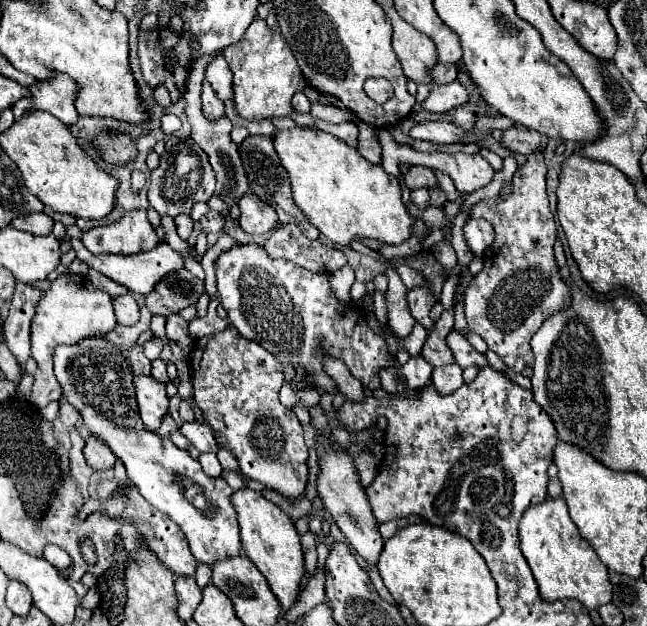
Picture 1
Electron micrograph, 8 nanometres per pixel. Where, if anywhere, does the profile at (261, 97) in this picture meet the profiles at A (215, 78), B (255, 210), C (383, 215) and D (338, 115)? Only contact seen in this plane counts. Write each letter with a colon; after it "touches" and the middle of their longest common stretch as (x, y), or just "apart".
A: touches (231, 73)
B: apart
C: touches (337, 137)
D: touches (329, 122)

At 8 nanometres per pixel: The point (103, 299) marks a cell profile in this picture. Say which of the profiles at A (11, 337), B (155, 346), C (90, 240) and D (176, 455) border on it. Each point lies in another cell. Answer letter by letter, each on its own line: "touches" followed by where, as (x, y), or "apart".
A: touches (33, 318)
B: apart
C: apart
D: touches (68, 344)

